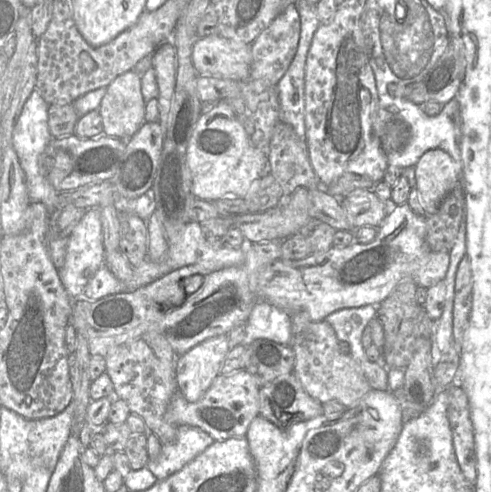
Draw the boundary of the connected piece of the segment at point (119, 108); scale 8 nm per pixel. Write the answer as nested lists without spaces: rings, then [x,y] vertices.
[[[130,70],[119,75],[107,87],[98,109],[104,134],[128,140],[145,122],[145,103],[141,75]]]

